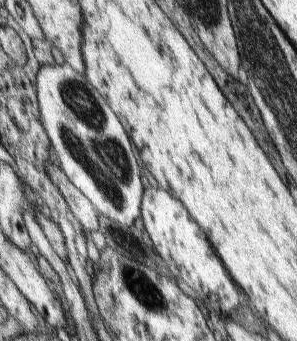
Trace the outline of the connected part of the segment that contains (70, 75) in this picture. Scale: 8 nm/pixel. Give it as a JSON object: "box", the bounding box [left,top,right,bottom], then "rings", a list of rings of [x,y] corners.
{"box":[38,63,145,226],"rings":[[[70,63],[64,65],[43,65],[38,79],[39,101],[42,104],[44,124],[54,142],[54,148],[62,160],[62,168],[72,179],[72,182],[94,203],[96,210],[109,218],[114,226],[142,226],[142,200],[145,199],[144,182],[140,158],[136,156],[134,144],[112,110],[108,100],[104,98],[99,88],[93,86],[85,74],[80,74]]]}

